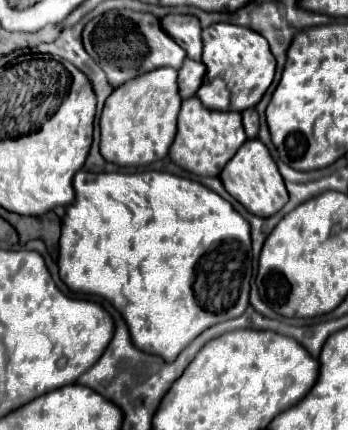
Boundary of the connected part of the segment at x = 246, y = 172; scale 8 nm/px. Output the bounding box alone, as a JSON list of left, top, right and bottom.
[219,140,287,218]

